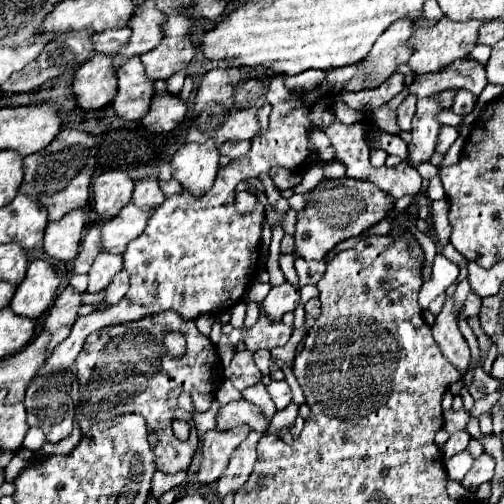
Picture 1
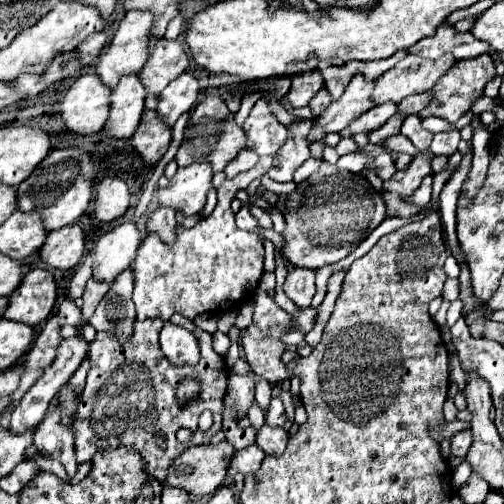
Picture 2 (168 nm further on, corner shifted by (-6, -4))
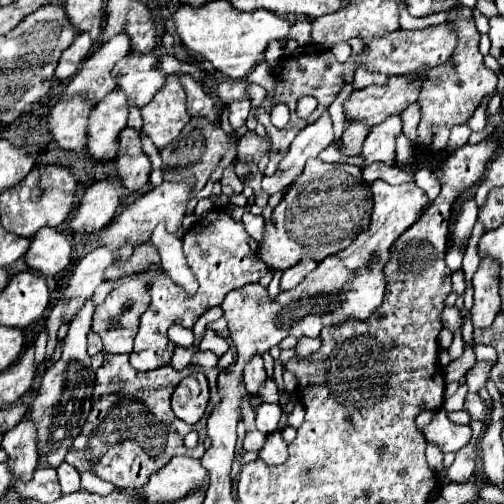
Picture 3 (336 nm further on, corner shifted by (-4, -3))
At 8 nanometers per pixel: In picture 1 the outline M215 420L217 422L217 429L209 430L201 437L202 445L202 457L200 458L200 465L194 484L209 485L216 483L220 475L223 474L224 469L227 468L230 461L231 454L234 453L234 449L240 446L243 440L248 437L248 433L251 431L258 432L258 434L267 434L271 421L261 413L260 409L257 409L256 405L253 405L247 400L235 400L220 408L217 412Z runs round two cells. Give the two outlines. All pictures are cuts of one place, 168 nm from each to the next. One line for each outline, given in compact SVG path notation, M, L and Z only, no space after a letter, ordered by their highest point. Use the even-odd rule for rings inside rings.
M235 400L220 408L215 420L217 430L230 430L237 426L249 426L250 431L267 434L271 421L247 400Z
M237 426L230 430L209 430L201 437L202 457L194 484L216 483L227 468L231 454L250 433L249 426Z

